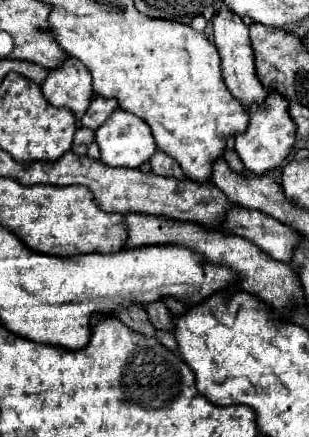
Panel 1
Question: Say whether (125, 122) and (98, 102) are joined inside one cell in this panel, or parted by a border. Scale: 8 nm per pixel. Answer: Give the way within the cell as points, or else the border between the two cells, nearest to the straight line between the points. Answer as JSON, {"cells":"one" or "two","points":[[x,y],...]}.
{"cells":"two","points":[[95,133],[106,120],[110,119],[110,116],[114,115],[114,112],[120,109]]}

